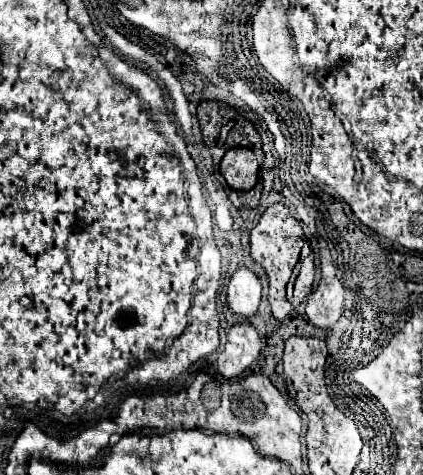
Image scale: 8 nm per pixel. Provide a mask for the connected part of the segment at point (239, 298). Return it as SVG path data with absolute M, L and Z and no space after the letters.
M239 267L227 285L227 303L231 313L249 319L257 313L259 301L261 301L261 283L257 275L247 267Z

